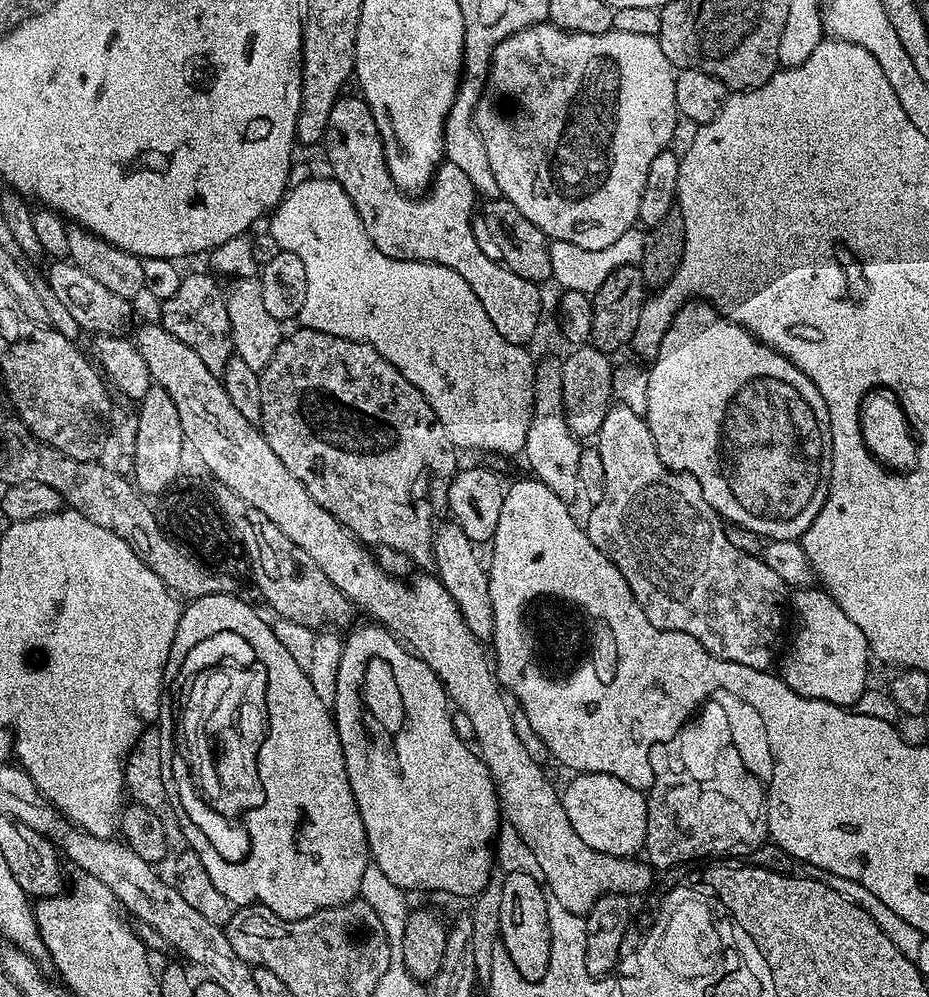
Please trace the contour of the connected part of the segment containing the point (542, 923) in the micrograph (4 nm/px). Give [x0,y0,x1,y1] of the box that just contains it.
[500,872,550,980]

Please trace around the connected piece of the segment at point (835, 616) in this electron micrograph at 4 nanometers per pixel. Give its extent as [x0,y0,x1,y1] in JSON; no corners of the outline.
[782,586,870,706]

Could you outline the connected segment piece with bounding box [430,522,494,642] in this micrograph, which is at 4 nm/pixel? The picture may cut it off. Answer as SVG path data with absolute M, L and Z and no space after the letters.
M441 523L432 534L430 555L436 563L435 575L440 577L446 590L450 590L450 596L458 602L458 610L462 610L462 618L466 626L470 626L470 634L474 634L474 638L481 642L491 641L494 610L490 602L488 570L482 566L477 545L473 544L470 538L466 538L459 524L447 523Z

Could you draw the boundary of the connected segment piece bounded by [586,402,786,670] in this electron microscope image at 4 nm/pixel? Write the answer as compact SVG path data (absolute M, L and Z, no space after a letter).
M613 403L599 430L598 447L606 469L606 486L600 501L591 505L586 531L590 542L622 570L648 621L664 632L690 634L720 660L771 669L772 655L784 628L784 612L786 616L786 586L782 578L760 556L746 554L727 540L725 521L706 502L698 482L683 472L670 471L658 458L654 434L650 434L650 426L641 413Z

